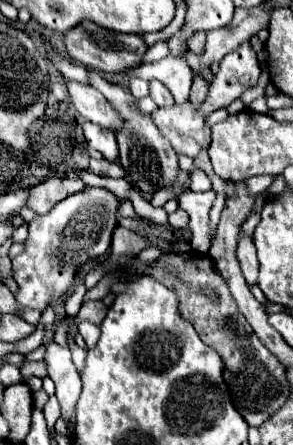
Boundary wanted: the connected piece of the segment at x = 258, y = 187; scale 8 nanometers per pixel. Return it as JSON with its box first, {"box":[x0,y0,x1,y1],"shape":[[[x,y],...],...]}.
{"box":[244,175,274,195],"shape":[[[258,175],[258,177],[250,177],[250,179],[246,179],[244,185],[246,185],[248,193],[256,195],[256,193],[264,193],[264,191],[270,187],[272,179],[274,179],[272,175]]]}

